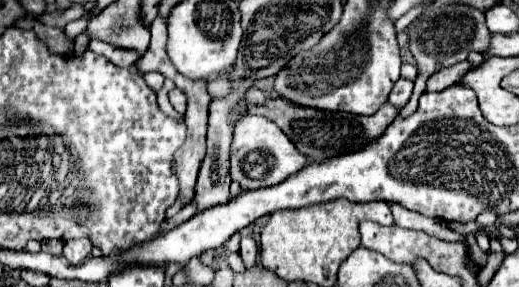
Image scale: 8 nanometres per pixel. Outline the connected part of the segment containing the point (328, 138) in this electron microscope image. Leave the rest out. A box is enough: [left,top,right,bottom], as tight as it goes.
[248,98,401,162]

